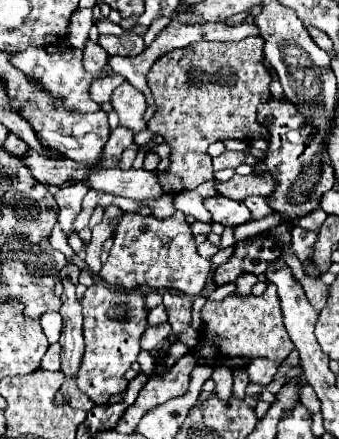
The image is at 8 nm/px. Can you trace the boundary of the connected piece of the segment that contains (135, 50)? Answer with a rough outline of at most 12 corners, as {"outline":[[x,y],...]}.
{"outline":[[99,36],[107,54],[137,56],[145,50],[143,36]]}

